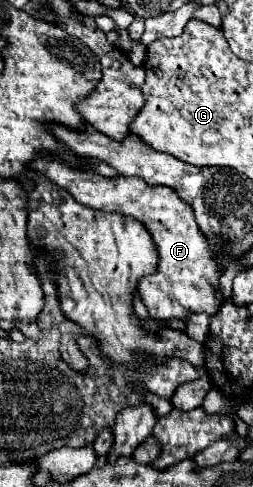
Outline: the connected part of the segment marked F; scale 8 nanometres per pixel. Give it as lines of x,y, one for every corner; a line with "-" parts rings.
37,158
29,164
29,170
49,178
57,186
65,188
79,204
101,210
127,214
139,220
151,234
159,264
157,270
137,282
137,294
149,310
149,316
155,320
183,318
187,312
207,312
213,314
219,310
223,296
219,288
219,268
213,260
213,252
207,246
203,232
197,228
193,208
185,204
171,188
167,186
149,186
137,176
115,176
105,178
93,170
79,170
69,164

